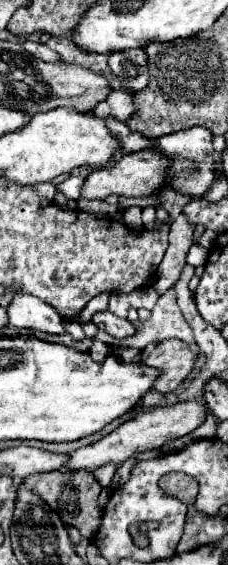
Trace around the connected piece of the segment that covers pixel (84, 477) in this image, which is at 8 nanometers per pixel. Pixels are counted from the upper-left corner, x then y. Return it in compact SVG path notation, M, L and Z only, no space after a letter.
M55 470L55 472L31 474L19 484L19 488L31 488L31 492L35 492L39 498L43 498L61 516L61 520L65 524L79 528L85 538L95 538L95 532L99 532L99 524L103 520L103 510L97 502L101 486L97 484L97 480L93 478L91 472L85 472L85 470L79 470L79 472Z

